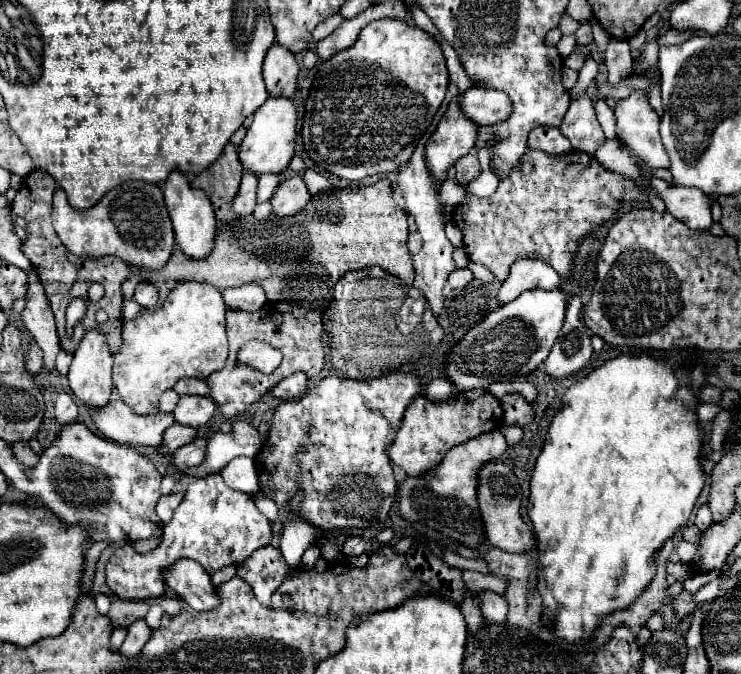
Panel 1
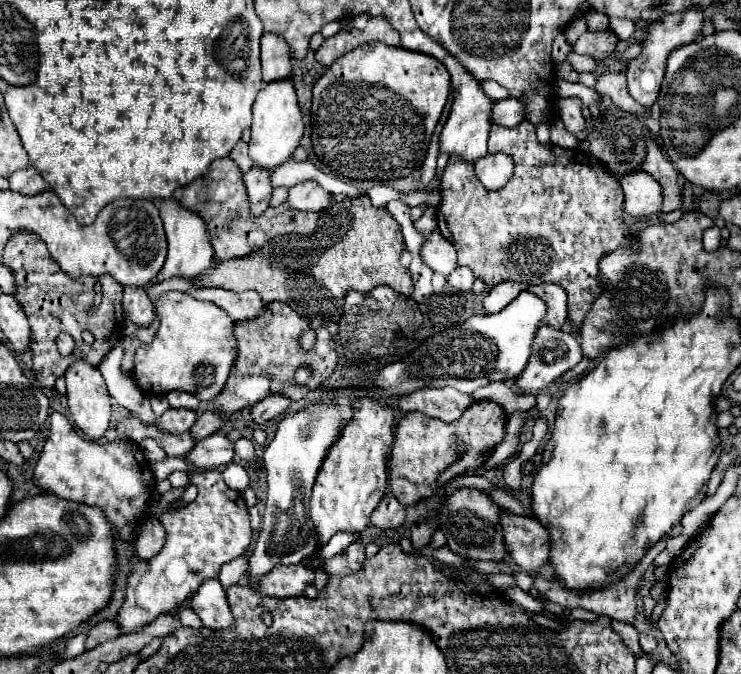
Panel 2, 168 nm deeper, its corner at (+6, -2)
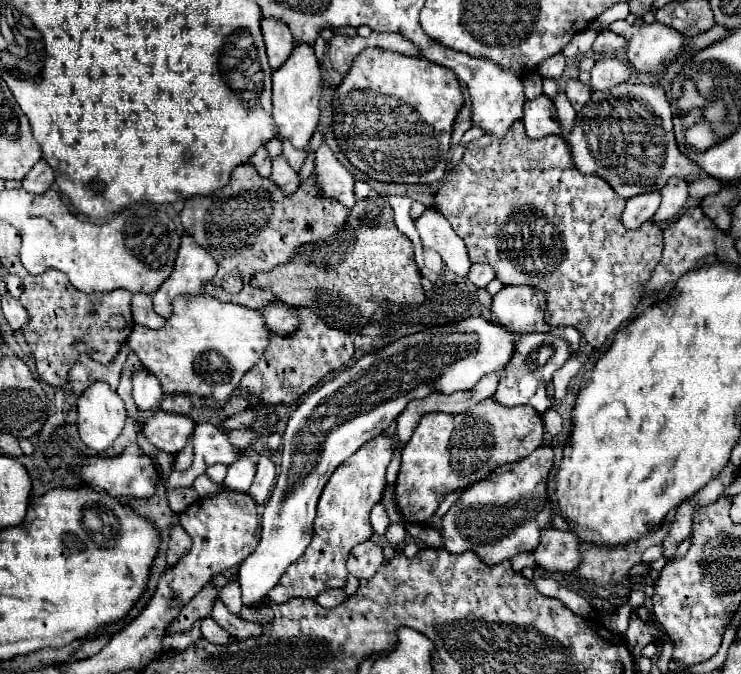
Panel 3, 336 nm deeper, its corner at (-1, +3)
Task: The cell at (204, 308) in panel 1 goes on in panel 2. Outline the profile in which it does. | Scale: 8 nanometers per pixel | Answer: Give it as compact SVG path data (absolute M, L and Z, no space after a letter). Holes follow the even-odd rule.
M185 292L163 294L157 302L157 312L161 314L159 330L151 344L137 348L131 378L137 380L146 395L185 390L201 401L213 400L223 389L237 354L233 320L213 302L195 300Z

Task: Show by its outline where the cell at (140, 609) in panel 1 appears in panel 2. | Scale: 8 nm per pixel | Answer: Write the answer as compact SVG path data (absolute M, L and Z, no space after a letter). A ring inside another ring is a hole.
M101 620L99 624L95 624L91 630L89 630L89 638L87 638L87 650L99 646L101 642L109 640L109 638L115 638L121 634L121 626L117 624L117 620Z

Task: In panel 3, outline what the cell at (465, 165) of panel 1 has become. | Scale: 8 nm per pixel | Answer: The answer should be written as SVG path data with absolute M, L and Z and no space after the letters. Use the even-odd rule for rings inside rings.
M516 121L500 141L496 141L496 137L484 135L484 137L474 139L472 143L468 143L468 149L466 149L462 161L458 165L454 165L454 169L444 177L440 189L438 189L436 197L434 197L434 209L438 213L442 213L450 221L452 229L464 239L472 263L488 263L488 265L492 265L494 271L496 271L496 279L500 279L504 285L532 285L532 287L538 287L540 291L544 291L548 325L550 327L562 327L562 325L576 327L580 331L580 335L586 339L586 343L592 345L594 349L600 349L602 343L608 339L608 335L614 333L622 323L626 323L632 317L636 305L640 303L642 287L648 281L648 277L652 273L652 267L656 267L660 257L662 257L662 229L656 223L650 223L650 221L644 223L636 231L626 229L622 225L622 221L620 221L624 205L626 205L626 201L622 197L618 197L610 189L610 185L606 181L602 181L596 175L582 175L574 167L570 151L566 147L566 143L560 141L560 137L530 139L530 137L526 137L522 121Z

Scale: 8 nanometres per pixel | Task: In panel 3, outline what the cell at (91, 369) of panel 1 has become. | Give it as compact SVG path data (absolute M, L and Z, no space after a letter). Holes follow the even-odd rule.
M94 383L78 399L78 435L86 447L104 453L122 433L126 409L116 391Z

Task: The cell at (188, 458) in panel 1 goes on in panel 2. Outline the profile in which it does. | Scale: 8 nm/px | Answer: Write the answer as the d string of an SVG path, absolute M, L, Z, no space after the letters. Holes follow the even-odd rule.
M215 432L209 438L199 440L193 450L189 450L187 460L197 468L223 468L233 456L233 442L229 442L223 432Z

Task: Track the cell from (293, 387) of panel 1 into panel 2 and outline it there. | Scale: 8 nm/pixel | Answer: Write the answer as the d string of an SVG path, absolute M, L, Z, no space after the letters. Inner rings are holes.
M269 394L261 402L257 402L251 410L251 418L259 422L267 422L271 418L277 418L281 412L285 412L291 406L291 398L283 398L283 394Z

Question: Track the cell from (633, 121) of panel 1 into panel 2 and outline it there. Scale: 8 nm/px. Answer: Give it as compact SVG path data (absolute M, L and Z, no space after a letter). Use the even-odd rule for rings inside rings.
M647 136L647 152L645 152L645 162L641 168L651 174L663 188L665 202L663 202L663 212L671 212L681 208L681 190L677 184L677 172L669 158L663 154L661 146L657 144L655 136Z

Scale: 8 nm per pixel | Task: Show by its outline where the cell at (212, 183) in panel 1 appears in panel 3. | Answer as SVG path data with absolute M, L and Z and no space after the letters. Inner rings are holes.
M244 163L232 171L230 183L214 195L188 199L180 213L180 221L184 231L194 237L194 241L218 263L218 273L212 281L216 289L214 297L228 303L240 303L250 309L260 309L278 301L276 295L252 287L250 279L260 271L270 271L276 265L288 263L300 247L326 241L348 221L350 211L346 207L314 207L312 201L322 205L322 199L318 197L322 195L316 195L316 187L306 183L304 189L290 195L288 207L288 195L284 195L274 181L260 177L250 163ZM226 273L244 273L244 289L238 295L228 295L222 291L222 277Z

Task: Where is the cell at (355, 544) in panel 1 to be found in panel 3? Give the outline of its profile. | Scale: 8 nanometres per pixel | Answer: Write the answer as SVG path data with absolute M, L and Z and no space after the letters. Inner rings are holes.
M364 541L356 545L348 557L348 573L358 579L370 579L384 563L382 547L374 541Z

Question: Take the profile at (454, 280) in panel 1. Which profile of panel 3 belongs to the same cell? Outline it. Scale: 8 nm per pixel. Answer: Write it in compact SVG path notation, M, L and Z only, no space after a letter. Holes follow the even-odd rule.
M476 263L476 265L472 265L470 275L468 275L468 279L470 279L476 287L486 287L494 277L496 277L496 275L494 275L494 269L488 267L486 263Z

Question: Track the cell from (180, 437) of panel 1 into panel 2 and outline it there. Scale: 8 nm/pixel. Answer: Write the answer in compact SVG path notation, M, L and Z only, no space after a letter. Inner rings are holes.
M205 412L197 418L197 422L193 424L193 428L189 432L195 440L201 440L201 438L211 436L217 428L221 428L225 424L225 420L227 420L227 416L221 416L221 414L215 414L215 412Z

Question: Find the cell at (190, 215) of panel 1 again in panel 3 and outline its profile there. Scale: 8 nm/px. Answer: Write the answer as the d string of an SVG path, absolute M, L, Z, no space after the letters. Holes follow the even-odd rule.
M184 233L172 275L152 295L156 313L168 319L172 315L172 301L178 295L200 295L202 287L212 281L214 275L216 261L202 247L198 247L190 235Z

